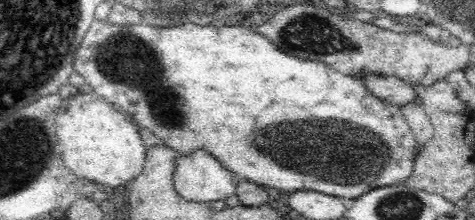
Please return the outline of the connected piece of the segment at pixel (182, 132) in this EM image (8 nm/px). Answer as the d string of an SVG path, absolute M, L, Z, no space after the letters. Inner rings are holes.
M95 19L77 49L73 66L74 71L85 78L95 94L103 96L113 106L117 106L133 122L145 126L149 132L158 136L166 147L172 148L178 156L191 154L195 150L206 150L238 178L260 186L277 188L283 192L305 189L355 200L369 190L405 182L411 176L414 160L419 154L413 131L397 105L373 96L367 91L361 79L341 74L325 63L293 58L289 54L283 54L267 38L263 38L261 34L249 32L243 26L221 26L219 30L211 26L193 26L193 24L187 24L181 28L157 27L149 26L145 22L119 26L109 24L106 20Z

